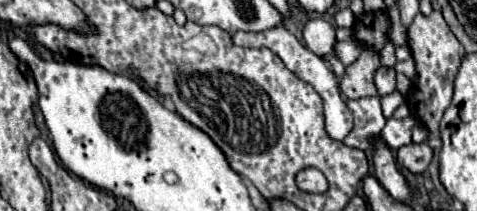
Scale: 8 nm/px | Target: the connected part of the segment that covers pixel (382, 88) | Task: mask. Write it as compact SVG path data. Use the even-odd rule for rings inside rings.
M381 66L375 72L375 88L377 88L377 94L379 96L391 94L395 90L395 70Z

